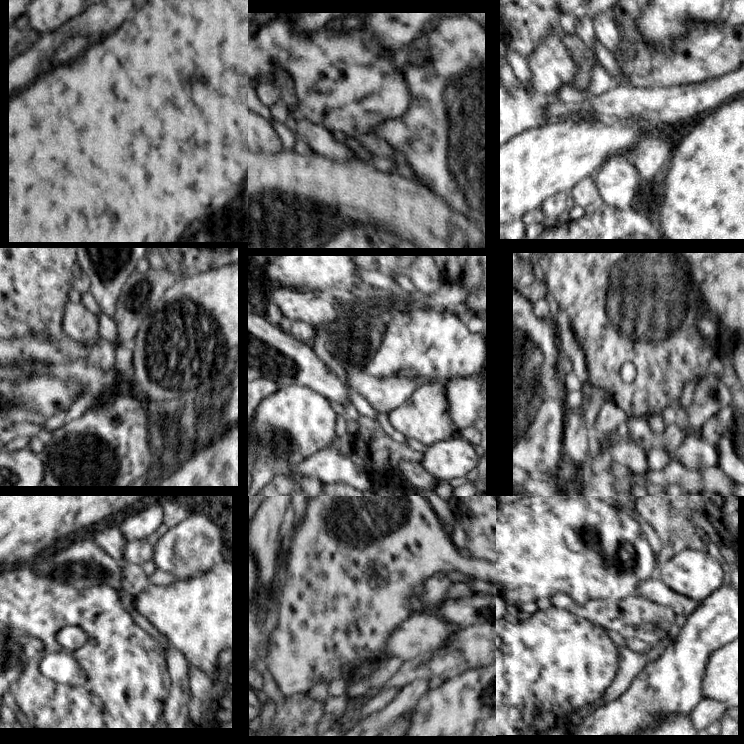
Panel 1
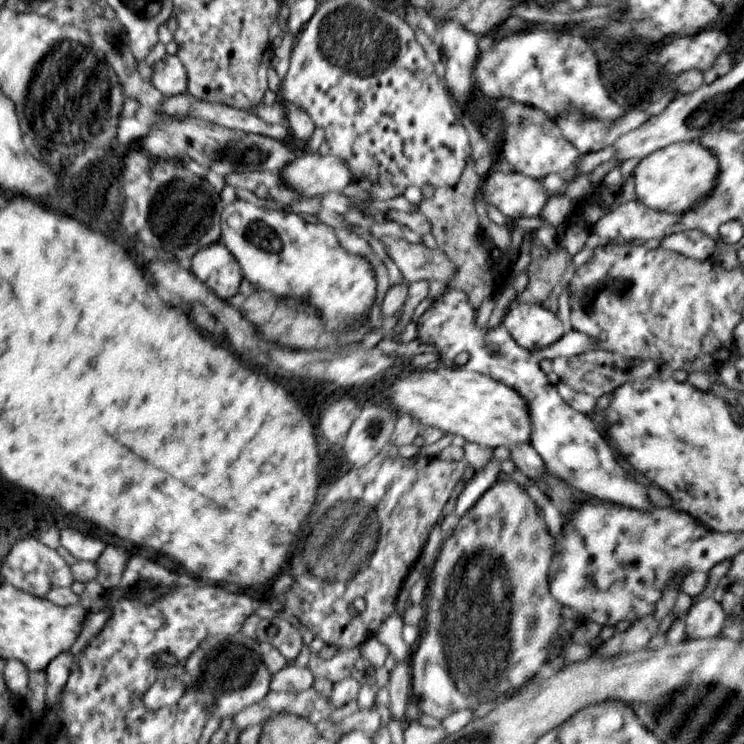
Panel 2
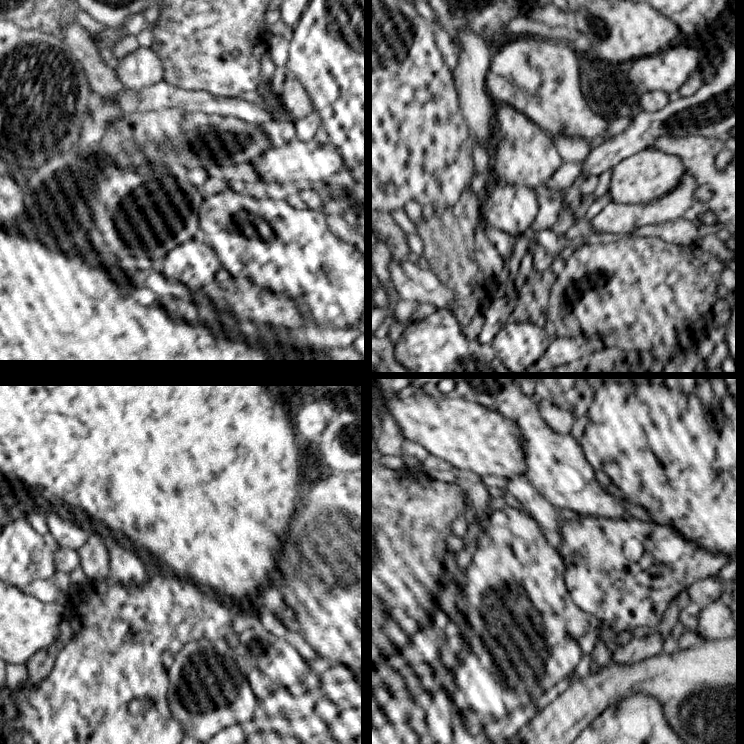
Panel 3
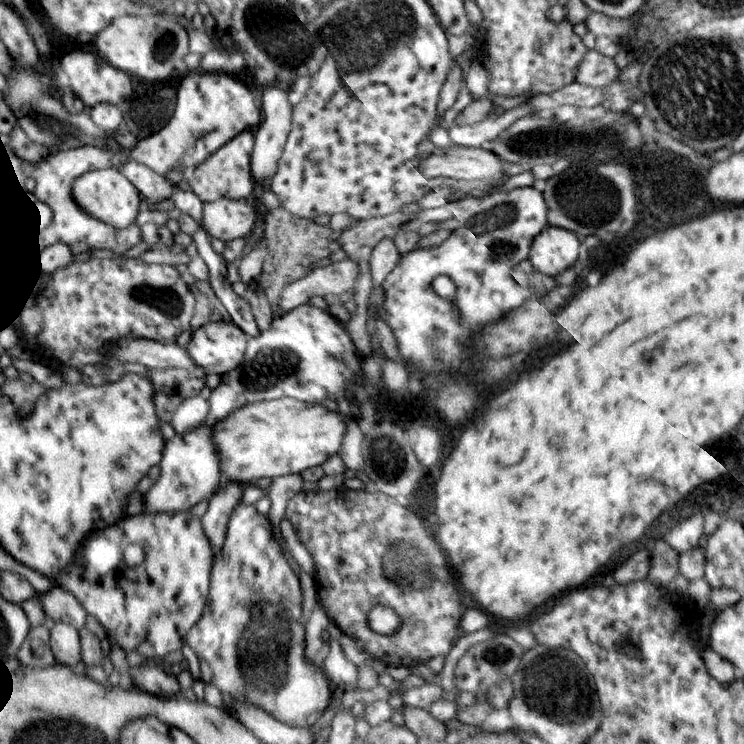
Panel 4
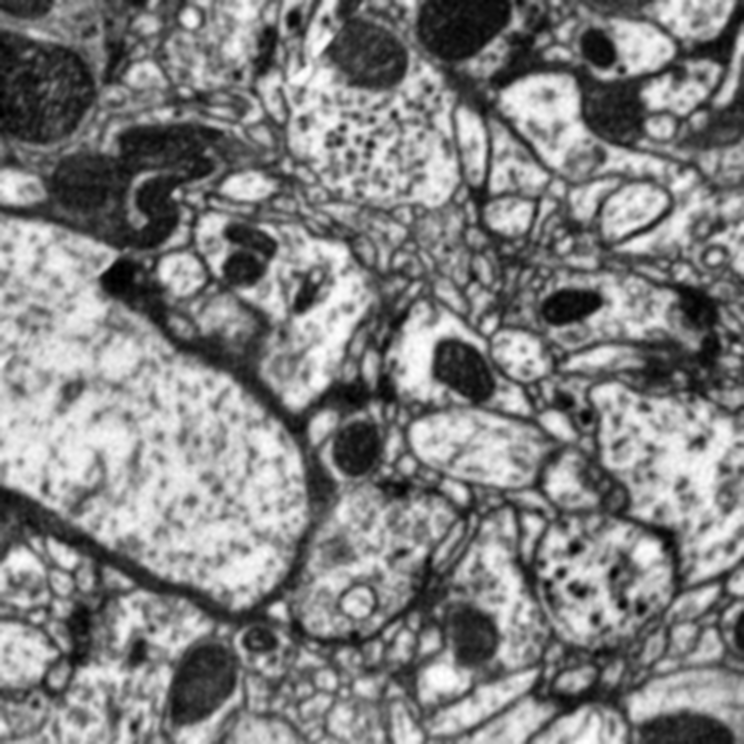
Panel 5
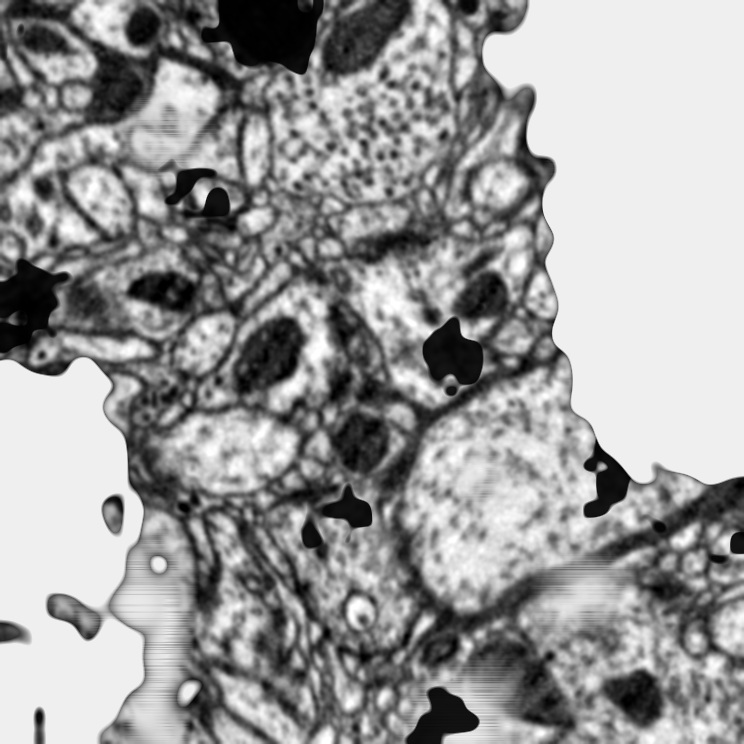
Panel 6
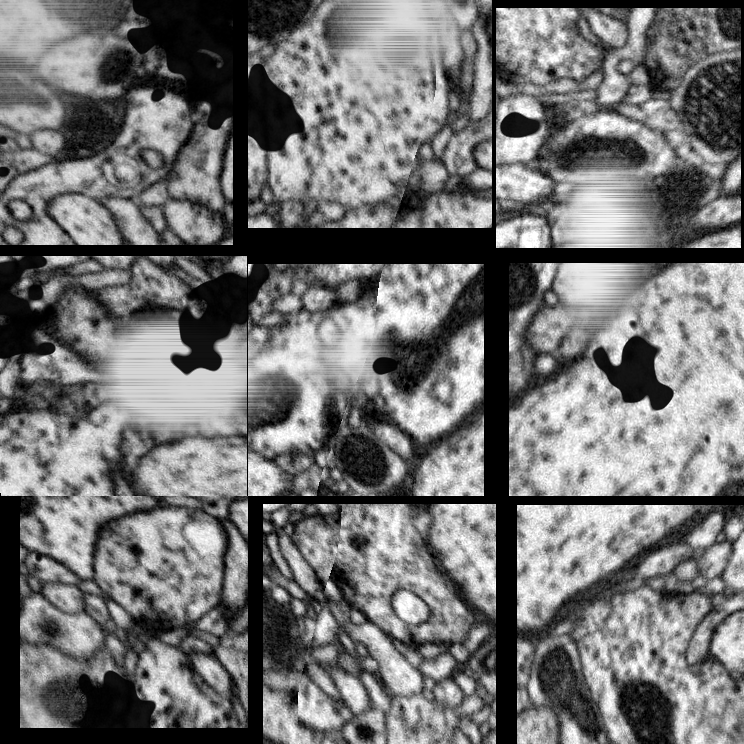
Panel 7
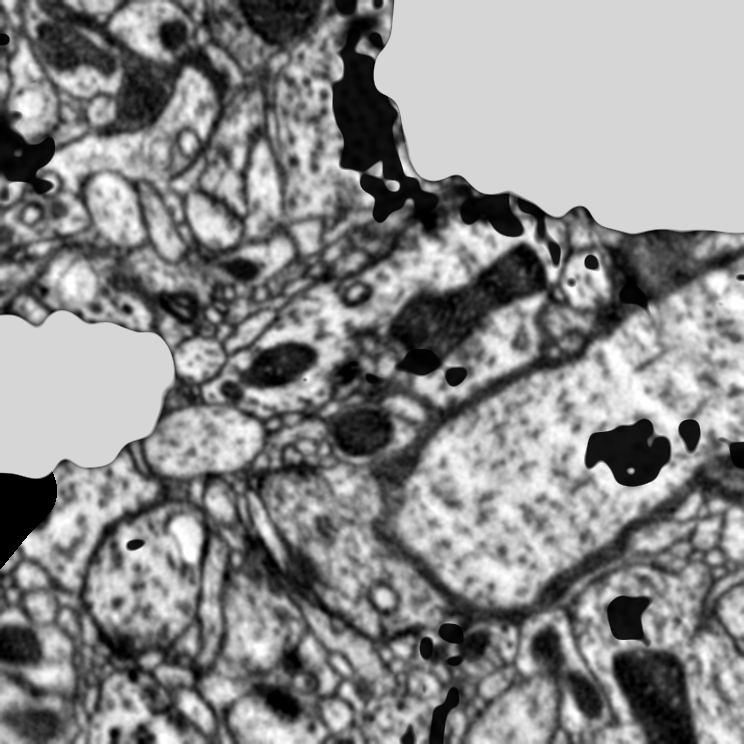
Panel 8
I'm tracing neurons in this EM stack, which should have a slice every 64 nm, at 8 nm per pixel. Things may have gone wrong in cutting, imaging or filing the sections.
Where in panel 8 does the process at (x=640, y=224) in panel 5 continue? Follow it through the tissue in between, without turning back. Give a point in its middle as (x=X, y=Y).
(x=117, y=208)

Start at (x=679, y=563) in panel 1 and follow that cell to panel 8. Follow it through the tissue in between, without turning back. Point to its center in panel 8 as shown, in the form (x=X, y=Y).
(x=197, y=363)

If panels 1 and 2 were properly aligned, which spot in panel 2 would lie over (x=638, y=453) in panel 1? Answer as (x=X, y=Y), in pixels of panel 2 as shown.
(x=346, y=684)

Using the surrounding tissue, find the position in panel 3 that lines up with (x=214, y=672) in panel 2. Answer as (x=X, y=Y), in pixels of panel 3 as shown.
(x=199, y=688)

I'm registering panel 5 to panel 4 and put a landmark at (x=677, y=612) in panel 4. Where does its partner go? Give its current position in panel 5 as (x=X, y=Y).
(x=93, y=628)

